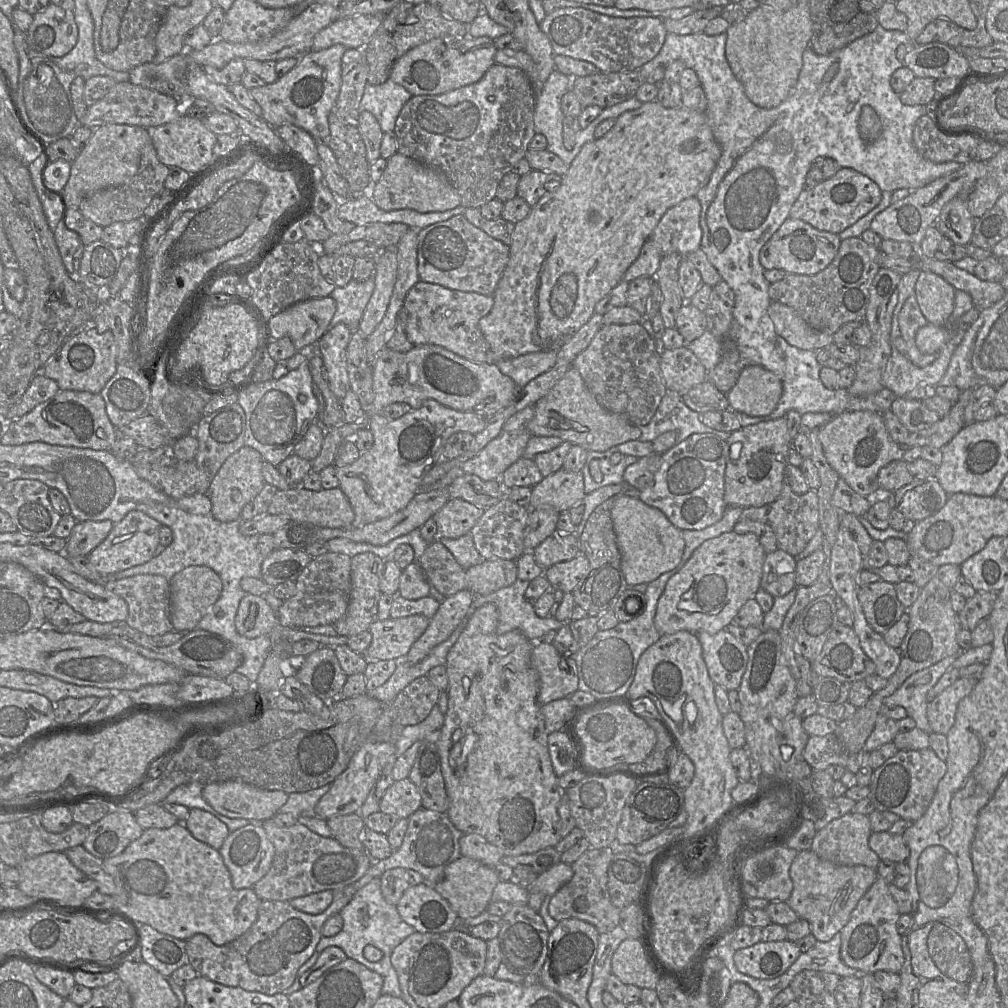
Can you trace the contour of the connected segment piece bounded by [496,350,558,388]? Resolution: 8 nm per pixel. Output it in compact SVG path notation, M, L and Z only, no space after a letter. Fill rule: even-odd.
M557 350L531 352L517 357L499 360L496 365L500 371L511 377L519 388L545 373L557 360Z

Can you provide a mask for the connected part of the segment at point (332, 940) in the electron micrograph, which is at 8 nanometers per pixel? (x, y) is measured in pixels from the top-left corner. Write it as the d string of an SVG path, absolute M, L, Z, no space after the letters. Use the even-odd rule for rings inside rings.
M376 877L360 888L340 914L344 921L341 931L331 937L322 936L315 951L321 953L329 946L340 947L348 958L356 960L383 977L382 994L402 997L398 975L391 963L391 954L396 946L416 930L401 918L396 906L385 899L381 891L380 878ZM367 945L380 949L383 952L382 958L378 961L366 959L363 950Z

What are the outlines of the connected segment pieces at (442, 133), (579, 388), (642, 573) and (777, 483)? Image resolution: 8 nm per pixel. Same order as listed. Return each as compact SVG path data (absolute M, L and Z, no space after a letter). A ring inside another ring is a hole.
M493 64L476 83L439 95L412 96L402 107L393 130L397 152L440 170L458 191L465 208L480 208L496 198L503 176L524 158L534 130L535 93L528 75L517 67Z
M571 367L562 378L535 404L535 413L528 423L532 436L558 437L587 451L604 452L628 441L640 440L641 431L618 413L606 410L590 392L579 371Z
M621 496L612 508L611 516L621 553L621 569L629 586L648 584L679 565L685 549L682 530L674 526L660 509L647 505L637 497Z
M786 417L762 421L732 432L724 447L727 460L724 501L727 506L761 507L774 502L783 488L789 449Z

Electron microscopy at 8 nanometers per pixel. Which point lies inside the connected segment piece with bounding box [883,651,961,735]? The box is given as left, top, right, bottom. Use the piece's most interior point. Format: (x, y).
(912, 695)

